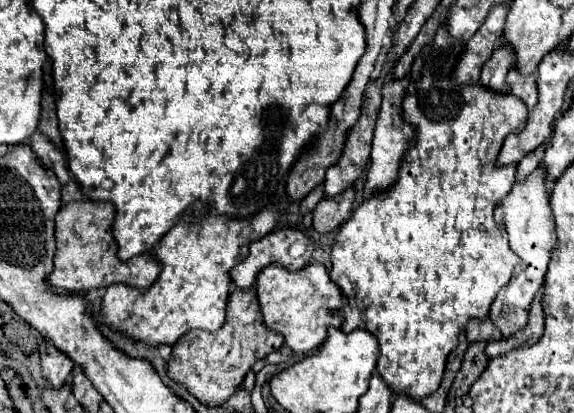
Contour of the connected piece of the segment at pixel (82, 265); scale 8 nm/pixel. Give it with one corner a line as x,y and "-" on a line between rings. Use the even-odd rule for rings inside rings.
79,200
63,204
55,216
55,270
47,276
47,284
53,288
61,288
73,294
87,294
95,288
107,288
111,284
127,284
131,288
147,288
155,282
159,274
159,264
151,254
135,256
127,262
119,262
117,244
111,236
115,208
107,202
91,202

